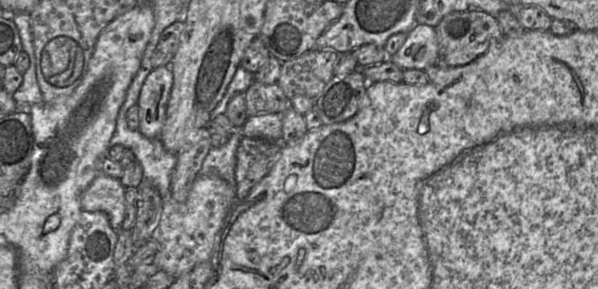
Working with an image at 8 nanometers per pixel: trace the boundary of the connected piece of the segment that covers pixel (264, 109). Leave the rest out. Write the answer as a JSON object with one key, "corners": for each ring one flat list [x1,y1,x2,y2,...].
{"corners":[[253,81,245,92,247,118,260,114,282,114,290,108,290,99,277,83,266,85]]}

